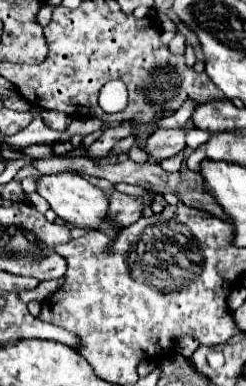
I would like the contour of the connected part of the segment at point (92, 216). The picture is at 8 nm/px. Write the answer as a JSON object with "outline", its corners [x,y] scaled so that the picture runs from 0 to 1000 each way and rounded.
{"outline":[[[244,443],[220,453],[163,453],[146,464],[146,495],[154,505],[171,505],[195,526],[203,541],[260,573],[309,583],[309,588],[390,588],[407,598],[423,598],[439,614],[463,614],[480,598],[455,588],[455,578],[439,578],[431,552],[439,552],[439,516],[431,505],[382,484],[374,474],[358,474],[333,448],[317,443]]]}

